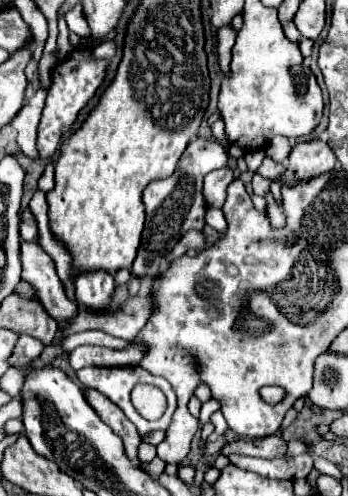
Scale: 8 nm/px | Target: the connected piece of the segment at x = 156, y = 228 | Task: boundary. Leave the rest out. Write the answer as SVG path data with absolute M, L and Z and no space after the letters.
M197 137L195 141L191 141L187 145L173 175L169 175L167 179L157 179L143 189L143 203L145 203L145 211L147 211L147 221L145 221L141 247L137 251L137 259L131 267L133 275L137 275L137 277L159 275L161 259L171 255L171 249L181 239L181 235L187 233L189 229L203 229L205 211L207 211L207 205L203 199L203 177L209 171L225 167L227 159L229 159L229 155L221 143Z

